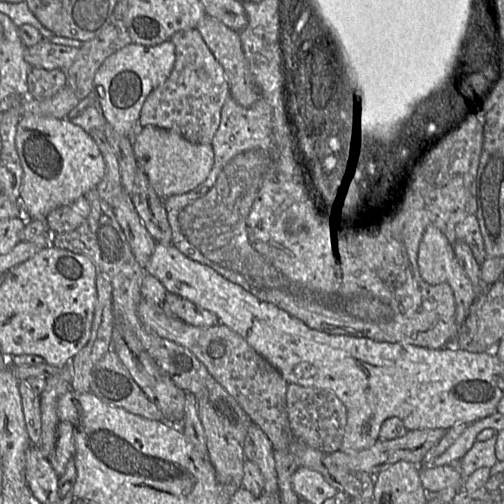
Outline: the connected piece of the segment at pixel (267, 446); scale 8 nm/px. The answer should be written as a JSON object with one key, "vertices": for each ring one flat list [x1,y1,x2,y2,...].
{"vertices":[[252,424,241,445,246,459,255,463,263,475,264,492,279,494,274,447,269,437]]}

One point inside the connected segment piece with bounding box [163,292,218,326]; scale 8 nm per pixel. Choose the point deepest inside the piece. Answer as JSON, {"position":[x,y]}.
{"position":[190,313]}

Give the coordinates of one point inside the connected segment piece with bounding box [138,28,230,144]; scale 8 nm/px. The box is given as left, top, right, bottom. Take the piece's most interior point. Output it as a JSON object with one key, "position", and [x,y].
{"position":[189,102]}

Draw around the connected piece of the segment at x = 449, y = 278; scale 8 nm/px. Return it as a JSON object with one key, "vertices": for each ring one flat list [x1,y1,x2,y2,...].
{"vertices":[[429,225,418,247,418,266,421,277,431,285,447,283,453,290,456,303,456,324,461,326,470,312,471,305,477,299,475,288,459,263,452,244,446,236,435,226]]}

